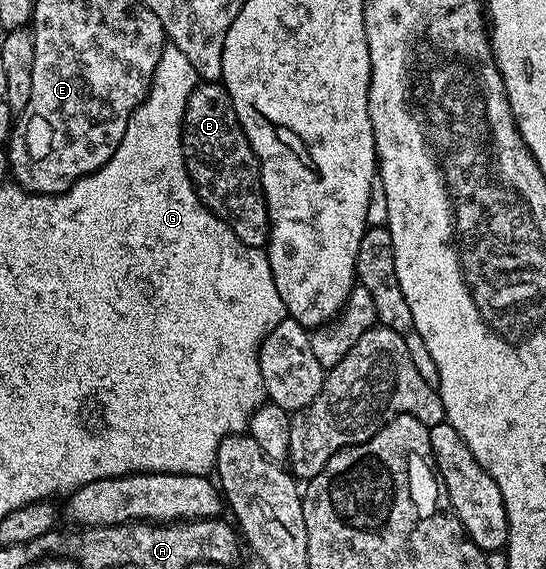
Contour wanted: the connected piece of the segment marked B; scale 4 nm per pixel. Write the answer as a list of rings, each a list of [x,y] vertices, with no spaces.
[[[207,81],[199,83],[192,91],[184,111],[182,150],[190,182],[194,184],[194,190],[206,208],[211,209],[229,227],[240,243],[253,249],[262,249],[270,239],[270,208],[266,205],[266,196],[262,190],[262,172],[258,166],[258,157],[240,127],[240,119],[232,107],[232,99],[225,85]]]

